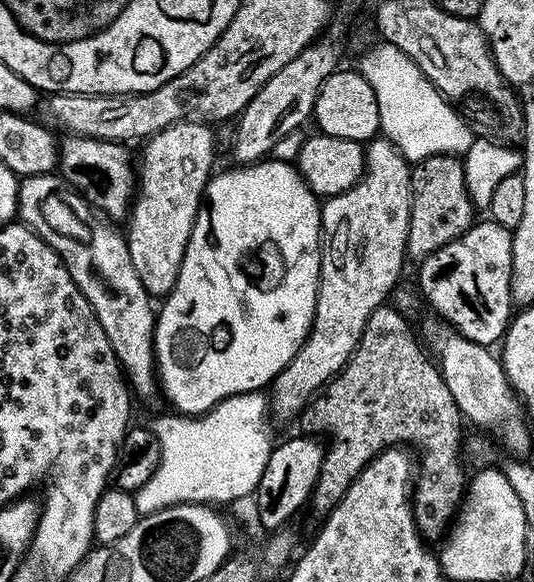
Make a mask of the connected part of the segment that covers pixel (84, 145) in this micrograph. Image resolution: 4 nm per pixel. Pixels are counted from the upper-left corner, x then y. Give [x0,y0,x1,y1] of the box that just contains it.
[59,136,135,222]

